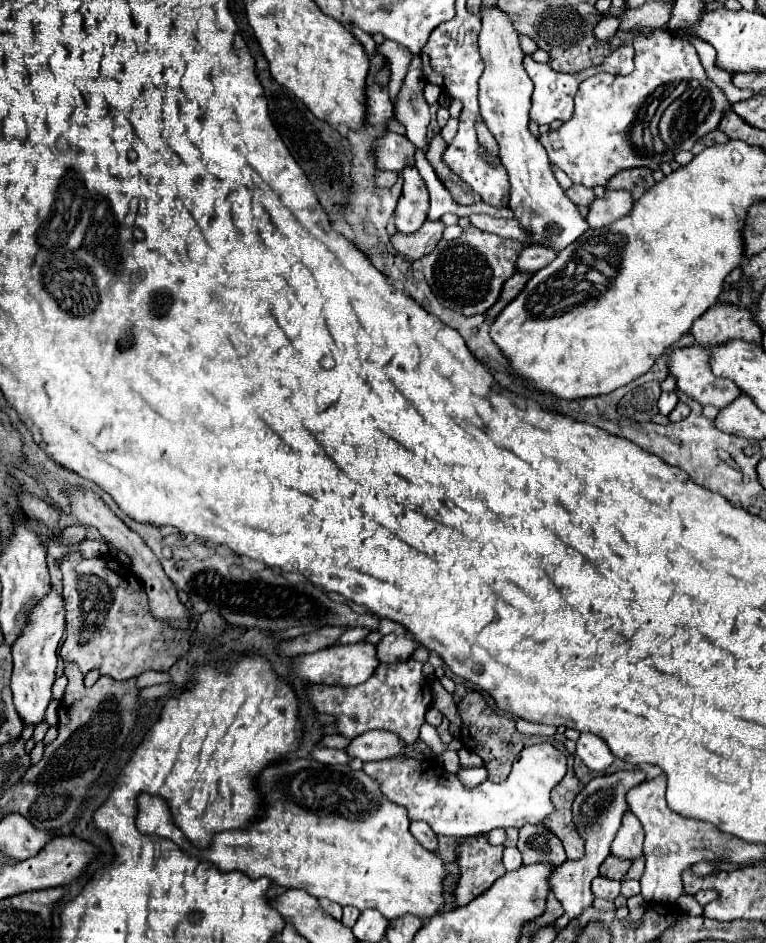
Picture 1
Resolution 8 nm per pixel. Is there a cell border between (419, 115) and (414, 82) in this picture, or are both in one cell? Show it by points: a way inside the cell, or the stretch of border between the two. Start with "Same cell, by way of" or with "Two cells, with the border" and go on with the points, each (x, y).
Same cell, by way of (419, 99)

